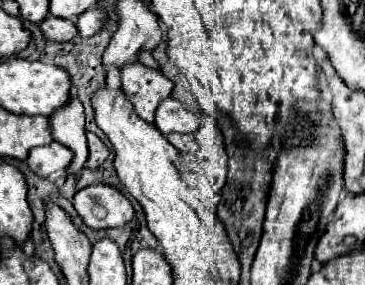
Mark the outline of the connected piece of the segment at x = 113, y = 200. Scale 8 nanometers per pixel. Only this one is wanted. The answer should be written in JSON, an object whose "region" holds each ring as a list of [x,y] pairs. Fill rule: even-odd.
{"region":[[[89,185],[73,197],[75,211],[91,229],[115,229],[135,217],[131,201],[111,185]]]}

